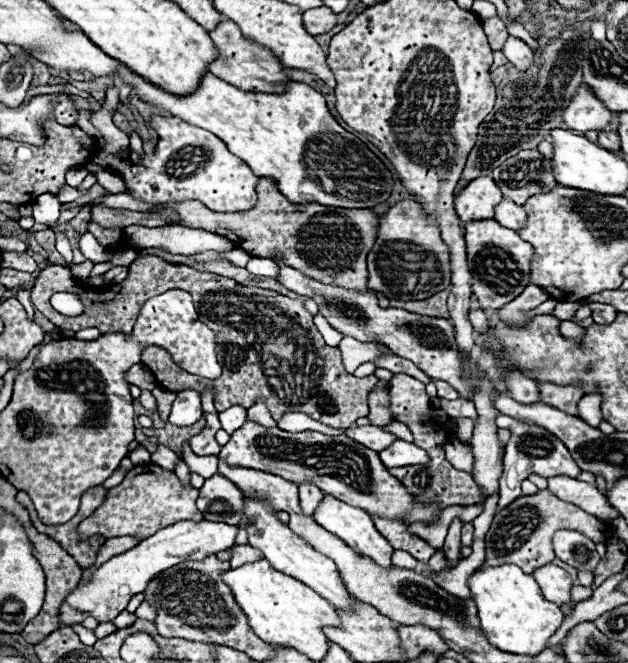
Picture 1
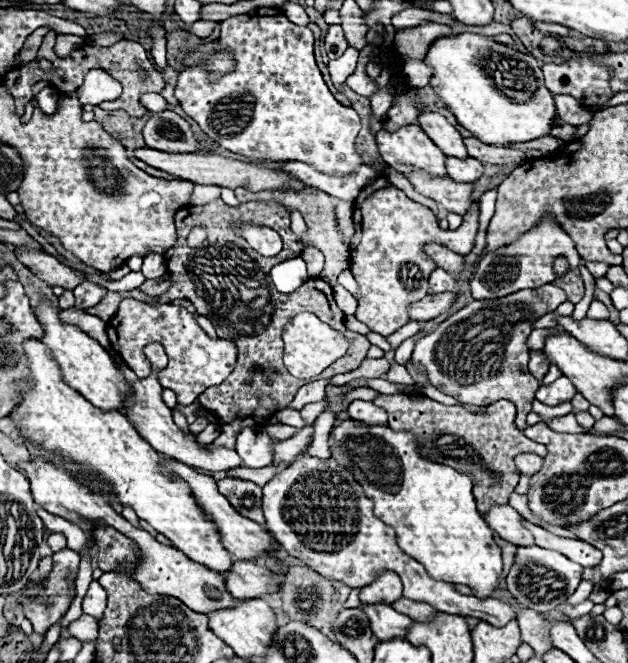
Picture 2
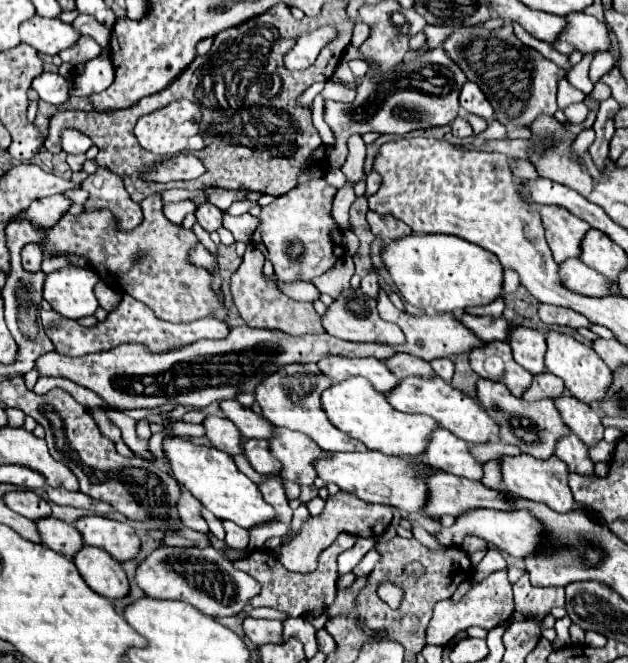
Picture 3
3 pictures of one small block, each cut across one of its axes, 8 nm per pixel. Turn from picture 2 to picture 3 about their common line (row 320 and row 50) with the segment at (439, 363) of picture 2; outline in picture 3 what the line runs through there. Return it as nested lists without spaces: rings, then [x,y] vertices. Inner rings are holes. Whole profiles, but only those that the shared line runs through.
[[[506,24],[500,30],[486,28],[460,28],[444,40],[444,52],[456,62],[468,80],[476,82],[490,100],[492,108],[504,126],[528,126],[538,114],[554,114],[558,110],[556,90],[558,80],[566,76],[566,70],[546,60],[536,50],[524,46]]]

